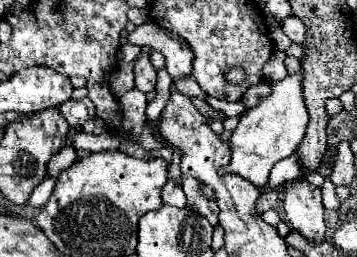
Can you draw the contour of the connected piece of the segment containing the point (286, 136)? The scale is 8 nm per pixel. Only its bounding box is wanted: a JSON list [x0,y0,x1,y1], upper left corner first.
[221,70,309,186]

